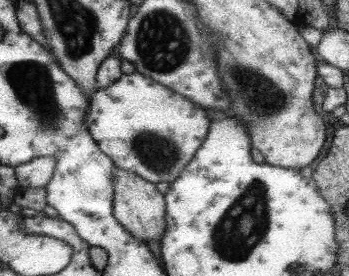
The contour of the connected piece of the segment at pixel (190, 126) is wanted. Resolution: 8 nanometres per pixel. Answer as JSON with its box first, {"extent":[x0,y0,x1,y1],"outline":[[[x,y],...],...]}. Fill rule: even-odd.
{"extent":[84,71,210,183],"outline":[[[135,71],[122,74],[108,87],[97,88],[89,99],[87,114],[84,116],[86,130],[96,143],[96,148],[112,160],[112,164],[120,169],[134,172],[147,183],[171,183],[176,180],[186,163],[194,157],[205,139],[210,121],[198,105],[194,105],[183,95],[152,81]]]}

